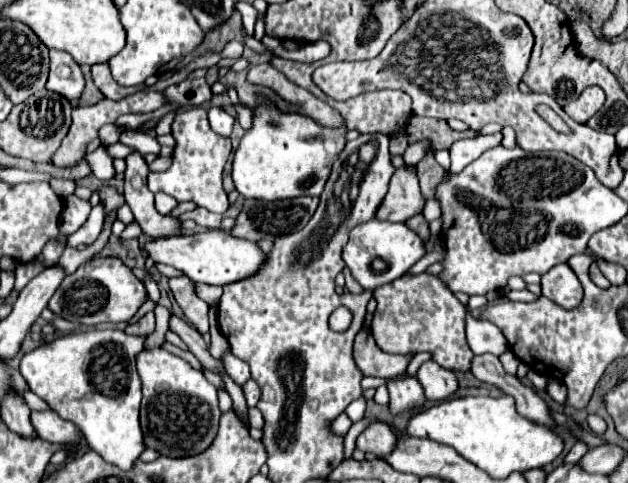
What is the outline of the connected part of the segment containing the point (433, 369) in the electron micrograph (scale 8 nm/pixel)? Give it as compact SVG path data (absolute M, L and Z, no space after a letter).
M432 360L430 362L424 362L416 374L416 378L420 380L424 392L426 392L426 398L430 402L442 402L442 400L448 400L456 390L458 390L458 378L452 370L446 370L438 364L434 364Z

